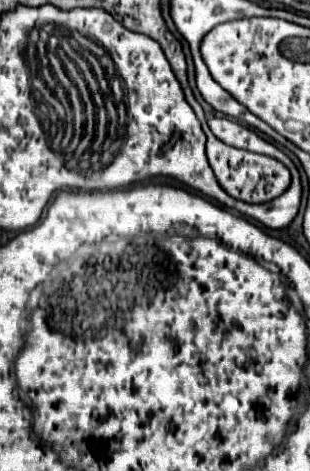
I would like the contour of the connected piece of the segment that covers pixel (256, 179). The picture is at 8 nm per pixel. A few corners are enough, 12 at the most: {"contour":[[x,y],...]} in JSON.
{"contour":[[187,98],[207,136],[219,184],[243,202],[261,204],[289,188],[275,158],[221,142],[201,106]]}

